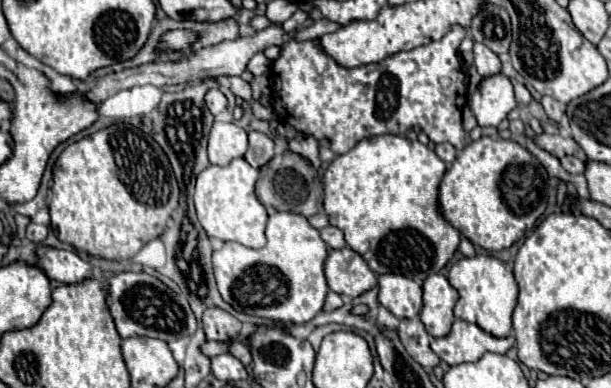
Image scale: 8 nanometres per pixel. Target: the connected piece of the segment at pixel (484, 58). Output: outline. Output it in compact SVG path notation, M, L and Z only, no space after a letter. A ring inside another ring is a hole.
M474 43L474 67L482 77L488 77L500 71L500 59L486 45Z

